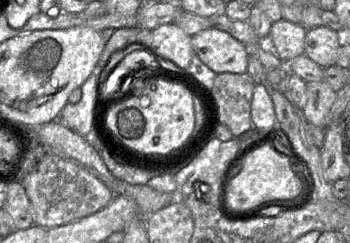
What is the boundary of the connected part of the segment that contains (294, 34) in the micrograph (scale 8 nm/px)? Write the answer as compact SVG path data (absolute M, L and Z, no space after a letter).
M281 19L277 22L274 22L271 26L270 34L267 40L267 45L275 52L275 54L285 63L292 61L294 58L303 55L305 53L305 37L307 29L301 24L295 24L287 20Z

